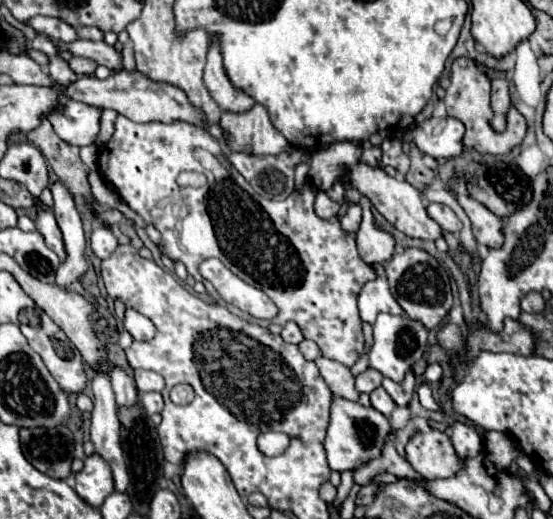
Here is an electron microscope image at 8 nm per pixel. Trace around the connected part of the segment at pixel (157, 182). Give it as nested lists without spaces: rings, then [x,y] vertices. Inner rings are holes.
[[[125,116],[115,120],[113,138],[99,150],[99,172],[131,210],[135,210],[147,224],[153,224],[161,232],[169,256],[173,260],[181,260],[195,280],[205,282],[197,270],[203,260],[219,258],[239,278],[261,288],[277,304],[279,314],[275,324],[285,326],[287,320],[297,322],[303,330],[303,336],[313,340],[325,358],[337,360],[345,366],[353,366],[359,360],[365,350],[365,338],[357,296],[361,286],[375,274],[371,272],[371,266],[361,260],[355,248],[355,238],[341,228],[339,218],[319,218],[315,214],[313,204],[317,190],[311,186],[311,182],[305,182],[299,190],[295,188],[291,196],[281,202],[267,200],[259,196],[235,168],[229,166],[219,142],[201,128],[185,122],[137,124]],[[199,154],[211,156],[211,162],[203,164]],[[183,170],[203,172],[207,176],[207,186],[177,186],[177,174]]]

